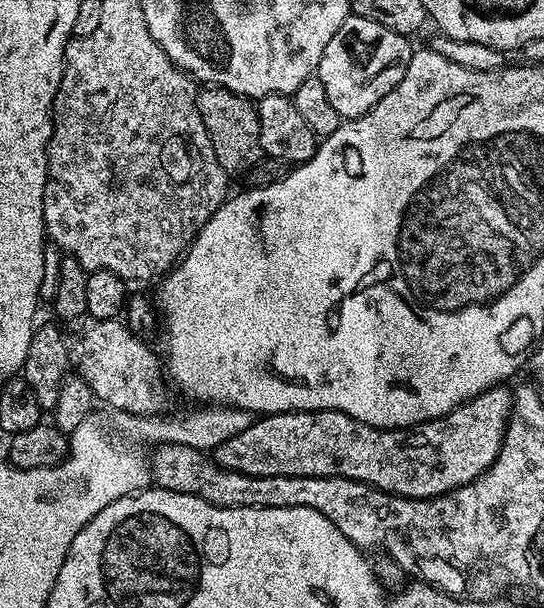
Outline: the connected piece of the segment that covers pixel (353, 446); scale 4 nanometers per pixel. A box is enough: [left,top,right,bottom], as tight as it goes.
[213,386,513,500]

